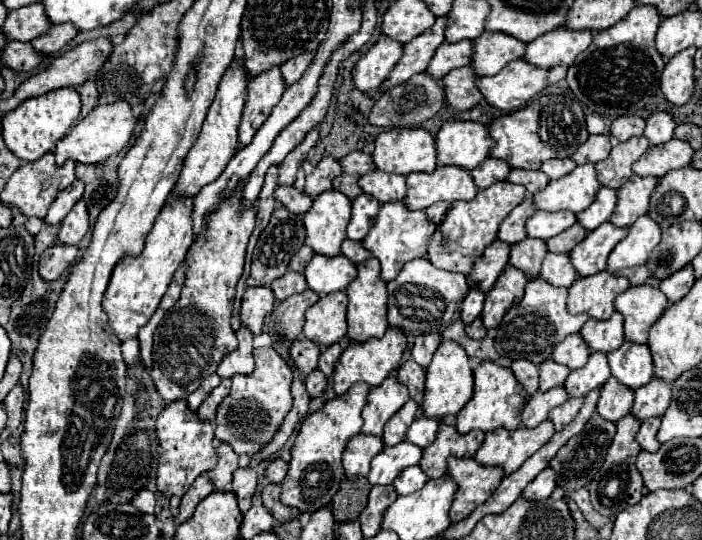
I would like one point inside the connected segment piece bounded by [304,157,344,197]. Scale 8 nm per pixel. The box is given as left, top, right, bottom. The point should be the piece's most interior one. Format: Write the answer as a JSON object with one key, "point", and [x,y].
{"point":[320,179]}

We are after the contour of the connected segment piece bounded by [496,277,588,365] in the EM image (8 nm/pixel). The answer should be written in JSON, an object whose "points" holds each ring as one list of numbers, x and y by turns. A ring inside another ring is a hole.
{"points":[[540,277,530,279,526,285,524,299,518,305,510,307,510,311,498,325,498,335,496,335,498,353,510,359,528,359,536,365,550,359,552,349,560,341,564,341,566,335,580,331,588,319,588,315,584,313,570,315,566,307,566,297,568,289,556,289,554,285,548,285,548,281,540,281]]}

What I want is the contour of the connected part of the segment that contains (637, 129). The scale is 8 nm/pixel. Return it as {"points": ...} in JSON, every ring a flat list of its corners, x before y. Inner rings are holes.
{"points":[[638,115,618,117,618,119,612,123,610,133,612,133,614,137,618,137,620,141,626,141,626,139,630,139,630,137,634,137,634,135,642,135,642,133,644,133,644,125,646,125,646,121,644,121,642,117,638,117]]}

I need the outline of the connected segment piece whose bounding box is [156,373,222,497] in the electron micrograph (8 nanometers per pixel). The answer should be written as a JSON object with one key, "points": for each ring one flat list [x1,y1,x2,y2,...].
{"points":[[214,373,212,377,206,377,202,381,200,389,196,389,194,393,188,395,188,403,186,401,168,403,166,409,158,415,156,439,158,439,158,447,162,449,162,453,158,457,158,479,156,479,156,485,166,497,172,497,172,495,182,497,190,489,190,483,196,481,196,477,200,477,202,473,210,471,216,465,216,453,212,449,212,439,214,439,212,423,210,421,200,421,198,413,192,413,192,411,196,411,200,407,204,397,216,385,220,385,220,381,222,379,220,379,218,373]]}

